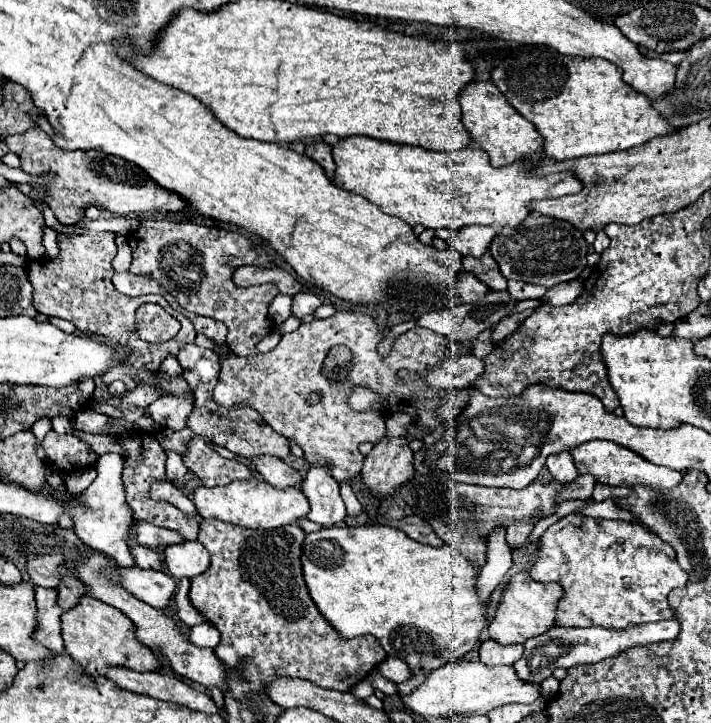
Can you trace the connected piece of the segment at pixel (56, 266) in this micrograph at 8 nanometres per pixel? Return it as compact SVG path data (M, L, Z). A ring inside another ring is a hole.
M105 231L105 233L85 233L85 235L75 235L75 237L63 237L59 241L59 255L55 259L43 257L39 261L29 261L27 275L35 283L33 307L37 309L37 313L45 313L47 317L67 319L85 335L99 335L103 339L109 339L111 343L121 345L123 349L129 351L127 361L131 361L135 369L157 369L163 359L167 359L169 355L177 355L181 345L185 343L195 343L199 347L219 353L217 345L211 339L203 341L201 335L193 329L191 321L183 313L171 309L169 303L161 295L145 295L145 297L121 295L111 283L111 277L115 273L111 267L111 261L115 253L117 253L117 247L115 247L113 233ZM143 303L157 303L169 315L173 315L181 323L179 335L161 345L141 341L137 335L137 325L135 325L135 311Z

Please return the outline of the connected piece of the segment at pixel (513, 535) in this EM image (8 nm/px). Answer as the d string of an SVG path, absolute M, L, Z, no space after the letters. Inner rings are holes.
M533 517L529 521L513 521L513 523L509 523L507 525L507 543L509 543L509 547L513 549L513 547L523 545L527 541L529 533L533 531L533 527L537 525L537 521L539 521L539 517Z

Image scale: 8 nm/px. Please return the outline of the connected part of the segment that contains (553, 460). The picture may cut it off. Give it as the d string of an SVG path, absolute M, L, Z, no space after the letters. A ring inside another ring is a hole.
M555 453L555 455L547 457L547 469L551 471L551 475L557 483L569 483L579 475L579 471L575 469L575 463L571 459L571 453Z

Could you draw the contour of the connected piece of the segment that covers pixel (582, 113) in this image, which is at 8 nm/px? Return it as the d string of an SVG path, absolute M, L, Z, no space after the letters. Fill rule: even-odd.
M525 45L519 49L519 61L493 69L491 81L537 127L545 139L545 153L555 161L623 151L677 131L645 95L621 79L619 67L603 59L565 57L547 47Z

